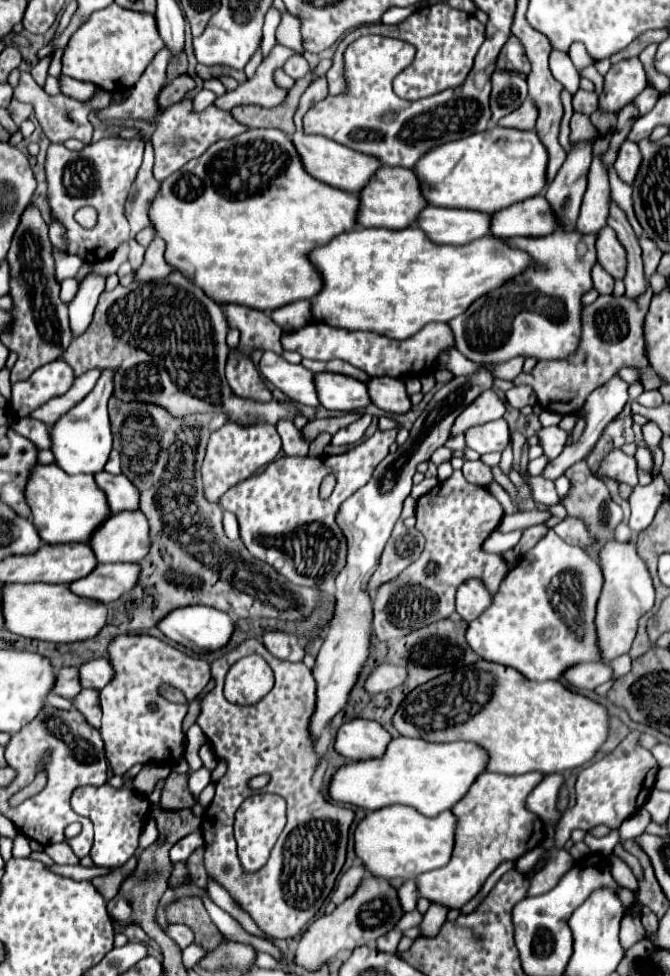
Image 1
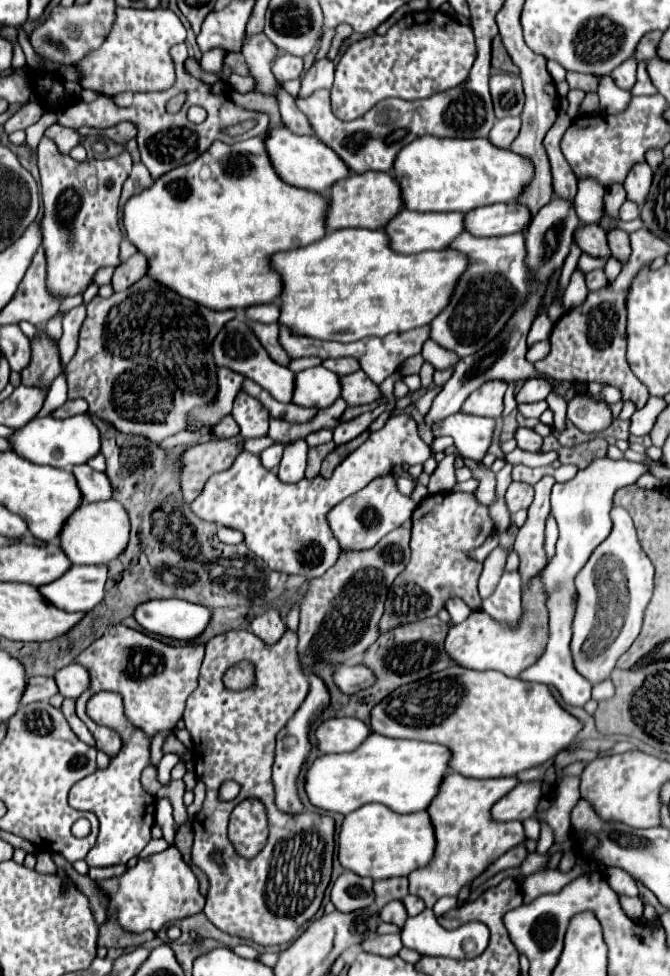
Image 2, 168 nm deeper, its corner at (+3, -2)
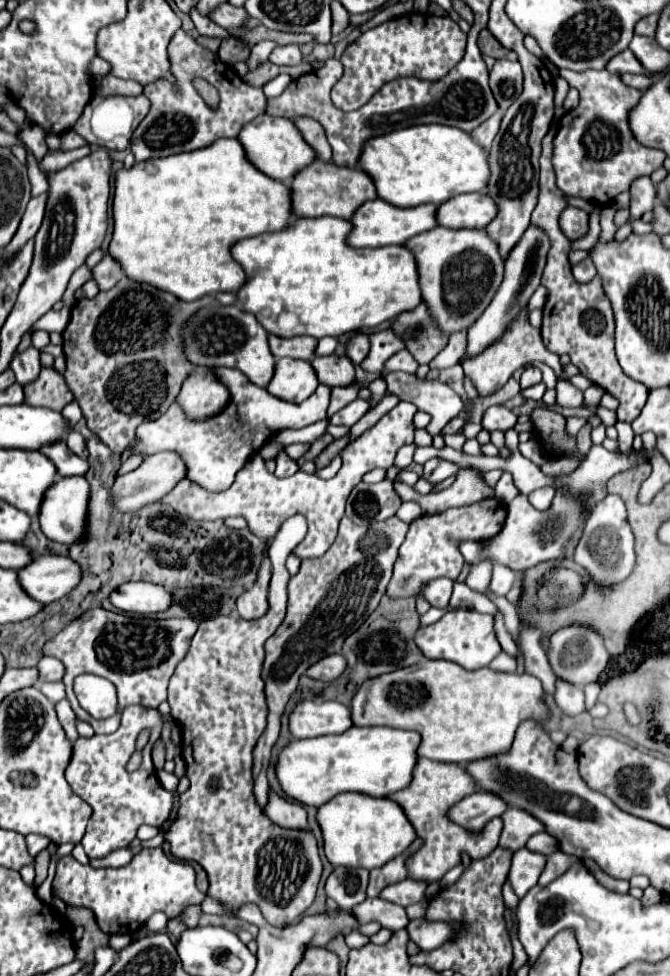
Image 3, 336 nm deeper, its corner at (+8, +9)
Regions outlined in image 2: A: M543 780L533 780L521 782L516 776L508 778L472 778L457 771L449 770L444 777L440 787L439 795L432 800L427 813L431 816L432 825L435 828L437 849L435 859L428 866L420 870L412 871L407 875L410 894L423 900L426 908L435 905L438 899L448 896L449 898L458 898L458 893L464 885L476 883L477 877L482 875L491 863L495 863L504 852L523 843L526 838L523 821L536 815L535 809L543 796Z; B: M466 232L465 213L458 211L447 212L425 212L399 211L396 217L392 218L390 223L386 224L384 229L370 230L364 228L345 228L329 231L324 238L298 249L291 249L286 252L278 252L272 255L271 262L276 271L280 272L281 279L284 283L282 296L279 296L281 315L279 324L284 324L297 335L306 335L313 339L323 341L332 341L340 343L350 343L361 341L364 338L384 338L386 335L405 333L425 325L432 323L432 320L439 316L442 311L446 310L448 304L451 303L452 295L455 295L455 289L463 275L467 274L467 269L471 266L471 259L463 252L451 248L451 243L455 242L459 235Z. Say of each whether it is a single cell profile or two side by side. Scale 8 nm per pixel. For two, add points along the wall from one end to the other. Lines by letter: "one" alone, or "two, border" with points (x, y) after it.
A: two, border (519, 782), (491, 808), (491, 814), (498, 820), (519, 820), (521, 822)
B: two, border (383, 229), (388, 235), (390, 244), (400, 252), (415, 253), (428, 249), (449, 247)

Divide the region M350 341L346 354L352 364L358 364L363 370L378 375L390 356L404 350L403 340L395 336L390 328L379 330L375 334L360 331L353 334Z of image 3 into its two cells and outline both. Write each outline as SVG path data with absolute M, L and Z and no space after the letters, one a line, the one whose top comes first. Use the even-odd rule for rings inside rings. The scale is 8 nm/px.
M385 328L385 330L379 330L375 334L371 333L369 335L370 352L360 366L367 372L380 375L386 360L393 356L395 352L404 350L404 343L403 340L395 336L390 328Z
M368 331L353 334L350 341L346 347L347 357L350 358L353 365L362 365L363 360L367 358L370 352L370 335Z

